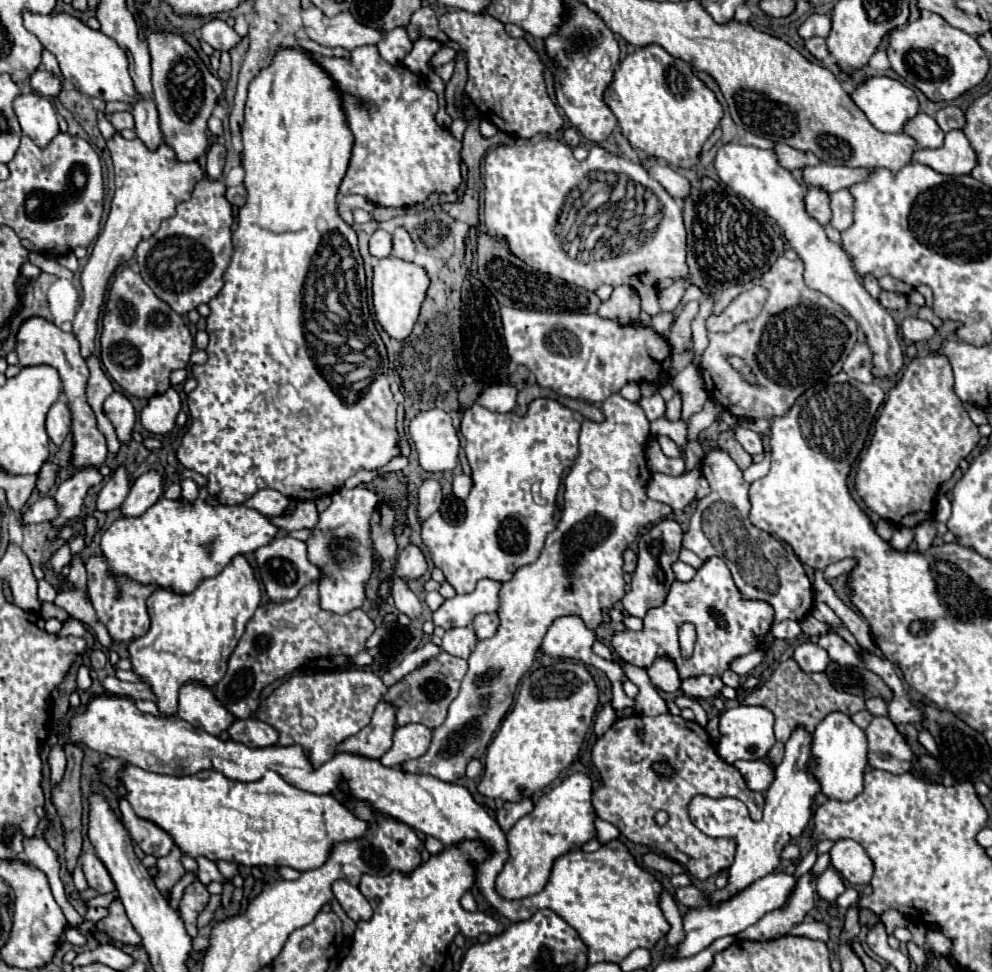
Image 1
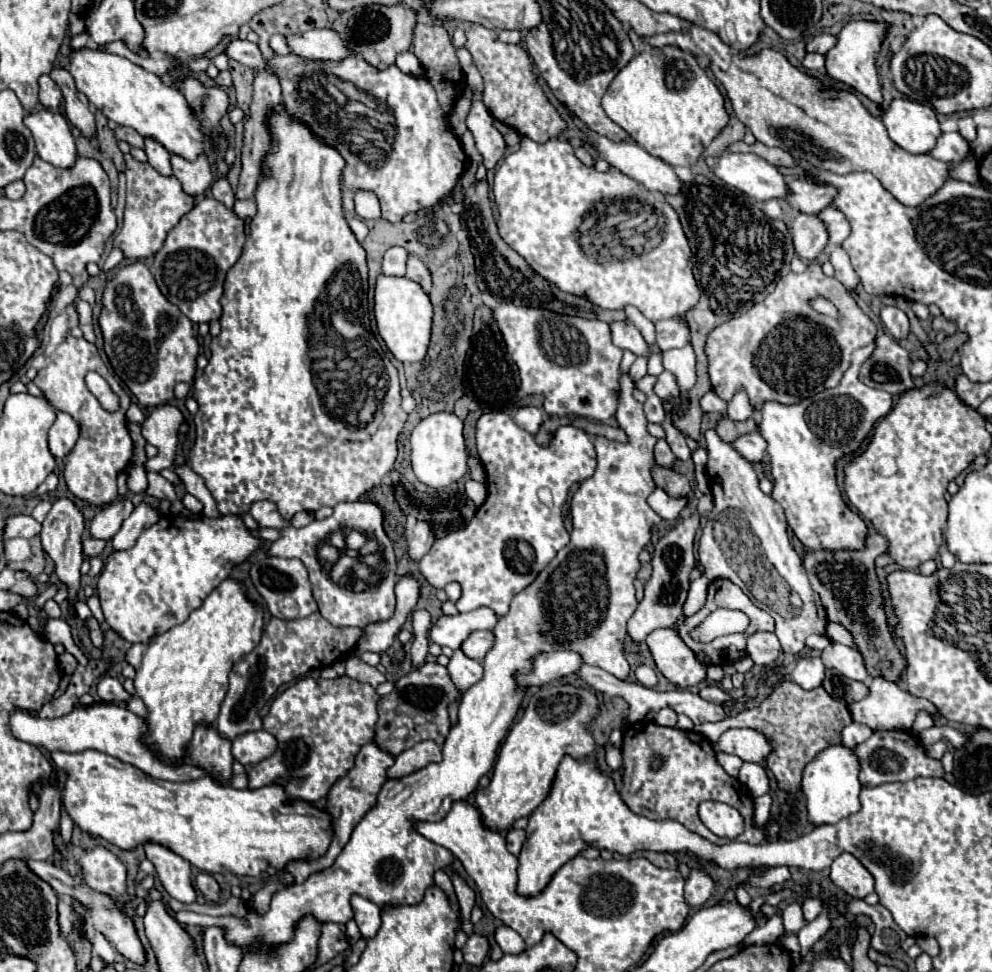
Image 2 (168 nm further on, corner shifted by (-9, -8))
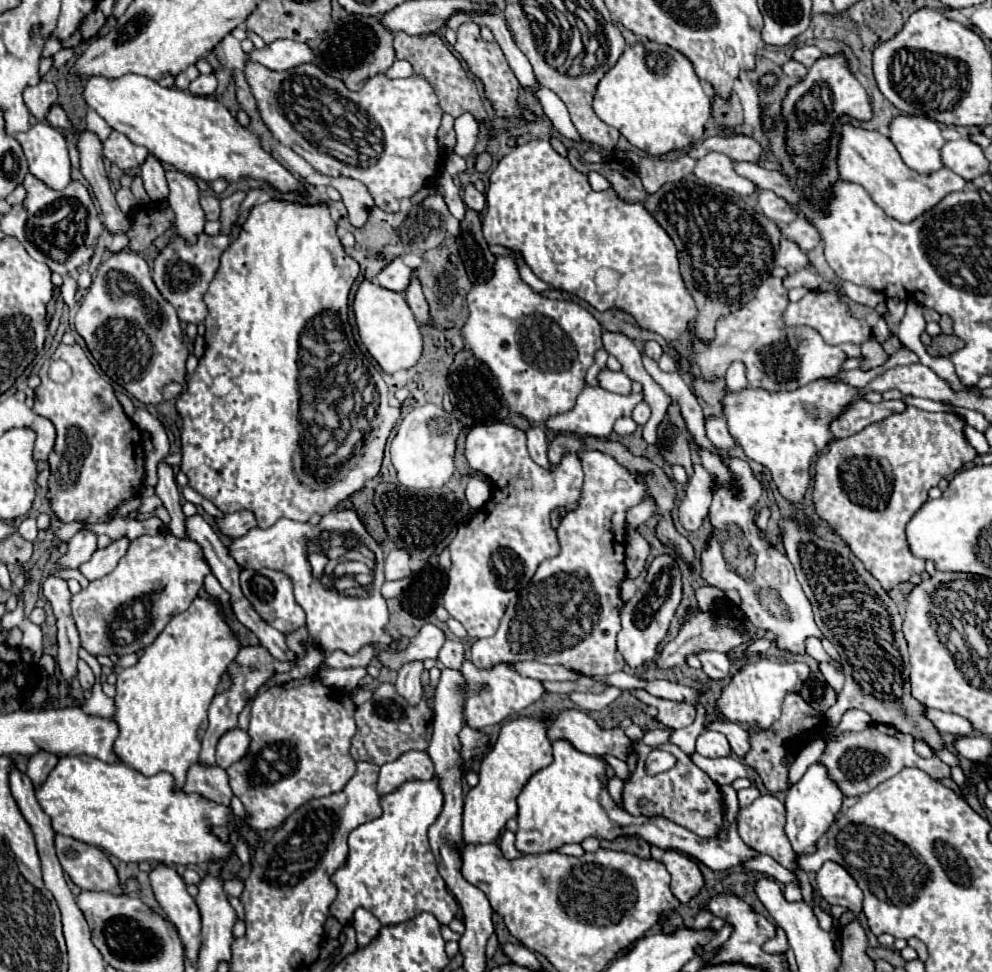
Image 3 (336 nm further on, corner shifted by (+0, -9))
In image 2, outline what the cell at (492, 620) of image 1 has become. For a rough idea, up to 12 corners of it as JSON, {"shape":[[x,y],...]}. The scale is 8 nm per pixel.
{"shape":[[473,631],[463,653],[483,659],[495,641],[493,631]]}

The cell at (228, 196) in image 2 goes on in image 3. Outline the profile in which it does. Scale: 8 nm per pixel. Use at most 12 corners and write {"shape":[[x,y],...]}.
{"shape":[[202,196],[200,206],[206,220],[218,220],[220,200]]}

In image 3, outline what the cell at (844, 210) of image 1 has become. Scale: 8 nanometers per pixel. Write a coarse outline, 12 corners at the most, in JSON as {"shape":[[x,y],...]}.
{"shape":[[804,216],[782,226],[802,252],[816,248],[820,232]]}

